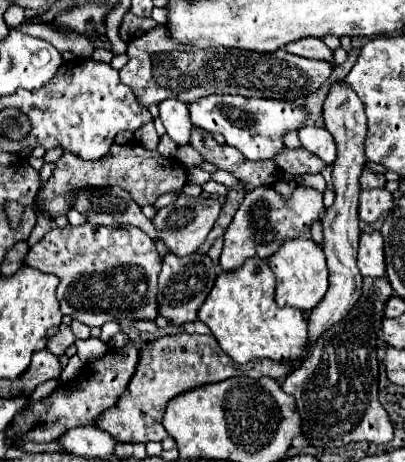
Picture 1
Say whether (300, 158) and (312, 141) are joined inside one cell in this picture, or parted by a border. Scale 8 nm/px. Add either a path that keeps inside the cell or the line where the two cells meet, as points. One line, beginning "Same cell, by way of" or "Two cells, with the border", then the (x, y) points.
Two cells, with the border (302, 146), (306, 148), (308, 152), (312, 152), (312, 154), (315, 154), (316, 156), (318, 156), (318, 158), (321, 158), (327, 165)

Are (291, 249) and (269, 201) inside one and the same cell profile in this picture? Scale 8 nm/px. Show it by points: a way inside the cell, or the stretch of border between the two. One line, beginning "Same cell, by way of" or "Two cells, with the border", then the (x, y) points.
Two cells, with the border (268, 261), (270, 256), (273, 256), (280, 250), (282, 244), (287, 239), (301, 238)

